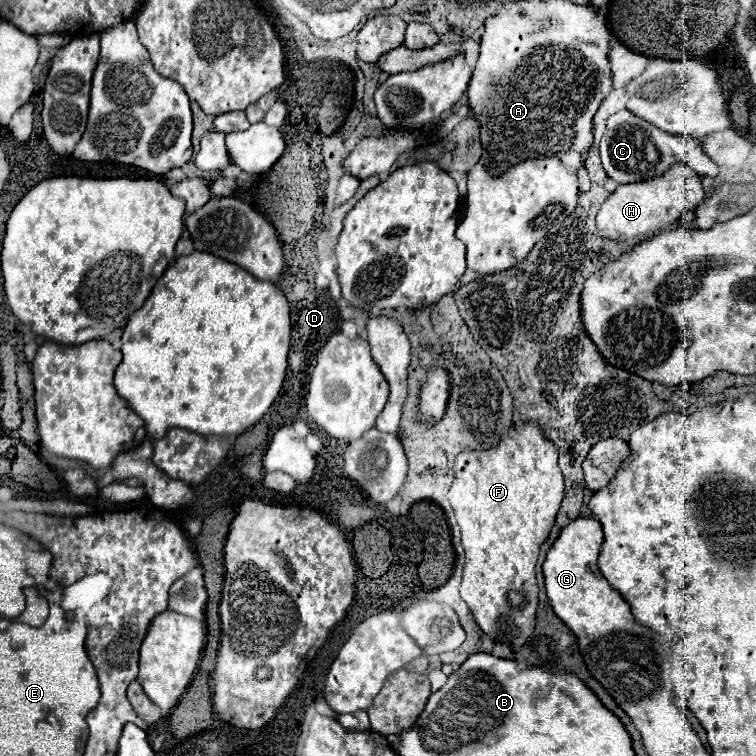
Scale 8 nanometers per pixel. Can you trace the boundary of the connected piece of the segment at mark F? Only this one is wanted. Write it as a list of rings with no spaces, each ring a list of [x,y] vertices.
[[[536,424],[512,426],[492,452],[462,452],[456,458],[456,480],[448,492],[448,500],[456,512],[466,552],[460,596],[468,604],[480,630],[494,642],[508,644],[512,652],[518,652],[528,642],[536,626],[538,584],[534,566],[542,544],[556,522],[562,498],[564,482],[558,468],[556,446],[550,440],[544,440]]]

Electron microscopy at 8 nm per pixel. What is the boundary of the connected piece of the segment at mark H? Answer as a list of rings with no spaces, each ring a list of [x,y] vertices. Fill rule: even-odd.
[[[674,164],[662,176],[632,184],[620,184],[606,198],[600,212],[596,214],[596,226],[602,236],[612,240],[648,238],[654,236],[658,230],[676,224],[680,216],[688,210],[694,210],[696,204],[700,204],[700,200],[704,200],[704,188],[700,176],[686,164]]]

